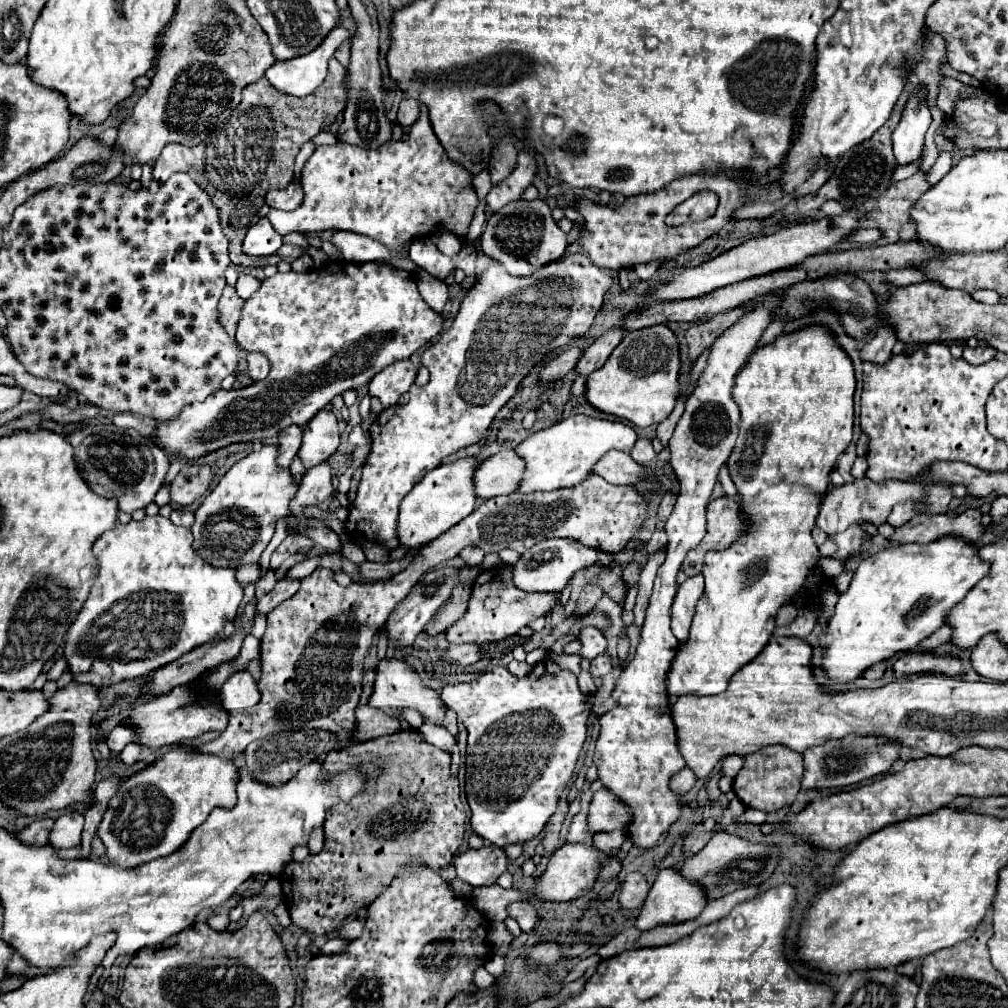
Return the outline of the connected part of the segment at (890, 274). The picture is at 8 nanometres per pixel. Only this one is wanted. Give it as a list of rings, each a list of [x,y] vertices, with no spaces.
[[[910,268],[903,270],[889,270],[886,272],[884,281],[892,286],[902,287],[918,281],[926,281],[924,273],[918,269]]]

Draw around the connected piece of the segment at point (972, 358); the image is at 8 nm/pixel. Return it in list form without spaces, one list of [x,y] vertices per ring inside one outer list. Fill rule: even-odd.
[[[964,347],[964,355],[962,357],[968,363],[972,363],[972,365],[982,365],[982,363],[990,361],[994,355],[996,355],[996,349],[994,347],[976,347],[976,349]]]

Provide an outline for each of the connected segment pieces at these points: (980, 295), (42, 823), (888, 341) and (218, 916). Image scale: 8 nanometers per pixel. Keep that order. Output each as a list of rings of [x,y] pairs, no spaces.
[[[984,289],[984,291],[974,291],[972,293],[972,299],[974,301],[980,301],[980,303],[990,303],[990,305],[994,305],[994,303],[1000,303],[1000,295],[996,295],[994,291],[988,291],[988,289]]]
[[[36,819],[28,827],[24,827],[20,833],[16,833],[16,837],[18,841],[26,841],[26,845],[34,845],[34,847],[46,845],[52,825],[54,825],[52,819]]]
[[[882,325],[876,331],[876,337],[872,337],[868,343],[862,345],[860,349],[860,359],[870,361],[874,365],[882,365],[890,359],[892,347],[896,343],[896,335],[890,325]]]
[[[226,905],[218,906],[218,908],[212,912],[207,923],[216,931],[225,930],[230,923],[229,910],[226,908]]]

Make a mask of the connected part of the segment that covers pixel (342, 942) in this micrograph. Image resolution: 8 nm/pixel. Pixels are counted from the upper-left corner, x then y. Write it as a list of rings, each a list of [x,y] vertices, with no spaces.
[[[330,937],[328,941],[326,941],[326,945],[322,945],[320,949],[318,949],[318,955],[322,955],[322,953],[338,953],[338,951],[342,951],[346,945],[348,945],[350,941],[348,939],[340,939],[340,937]]]

